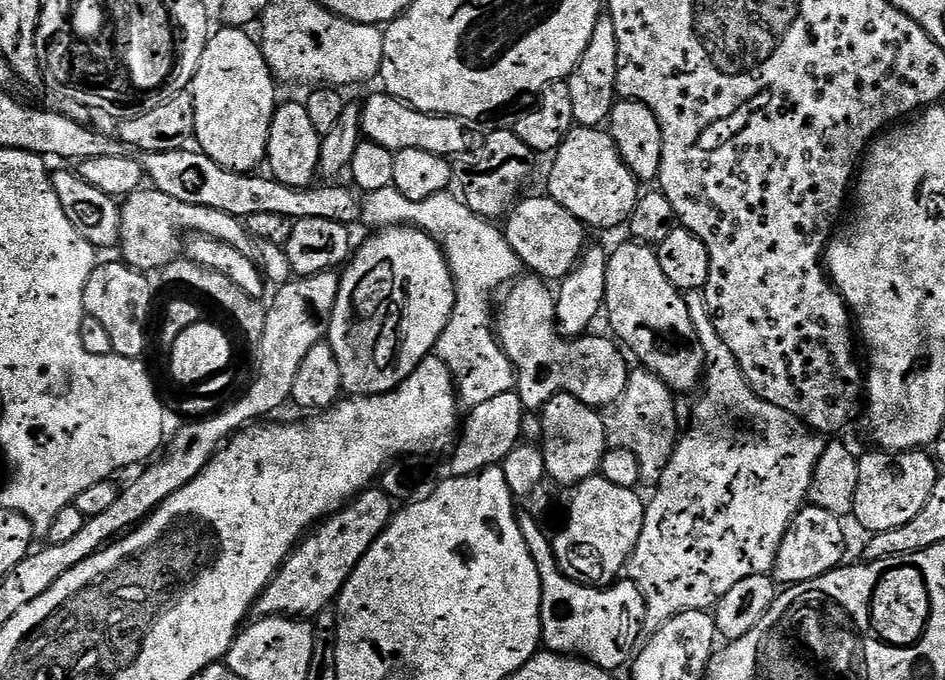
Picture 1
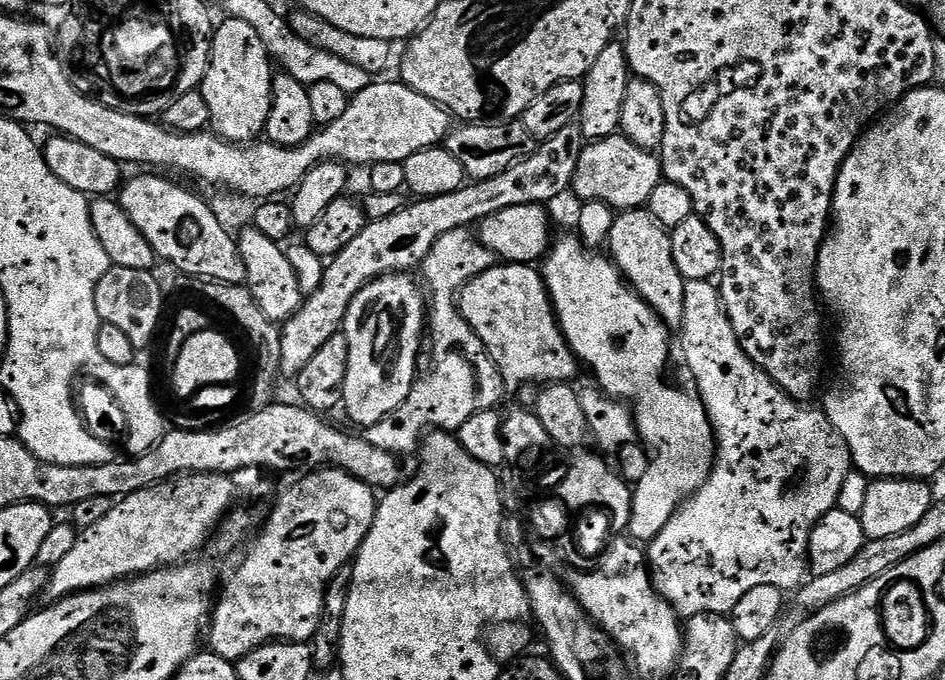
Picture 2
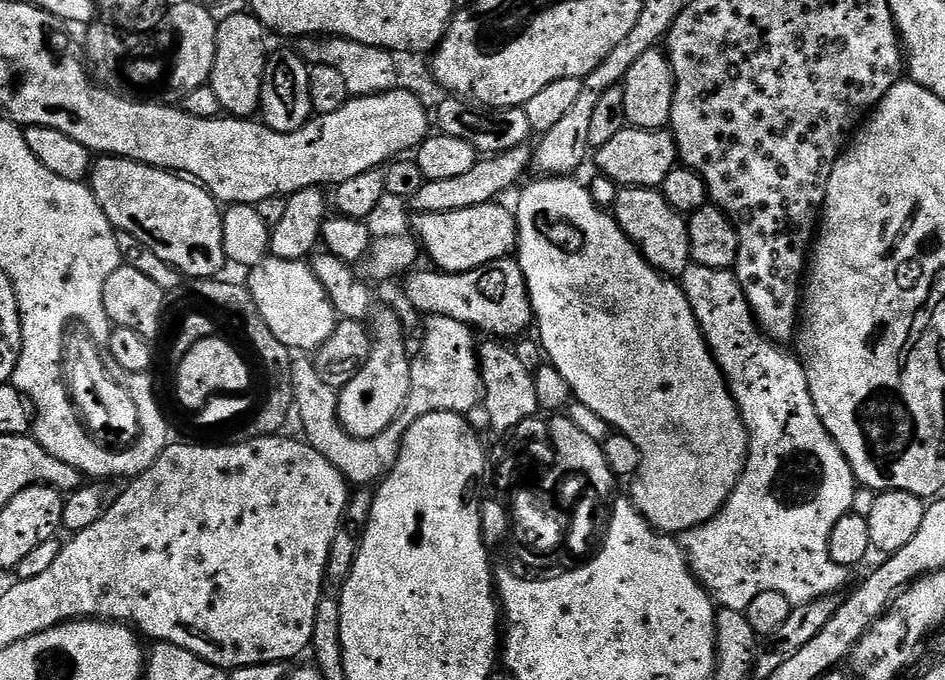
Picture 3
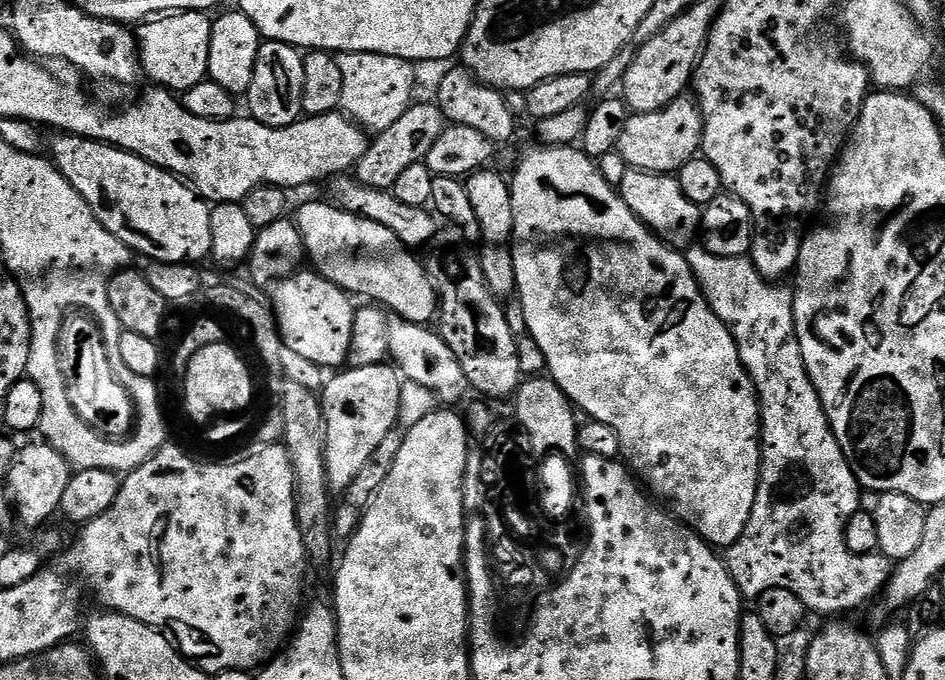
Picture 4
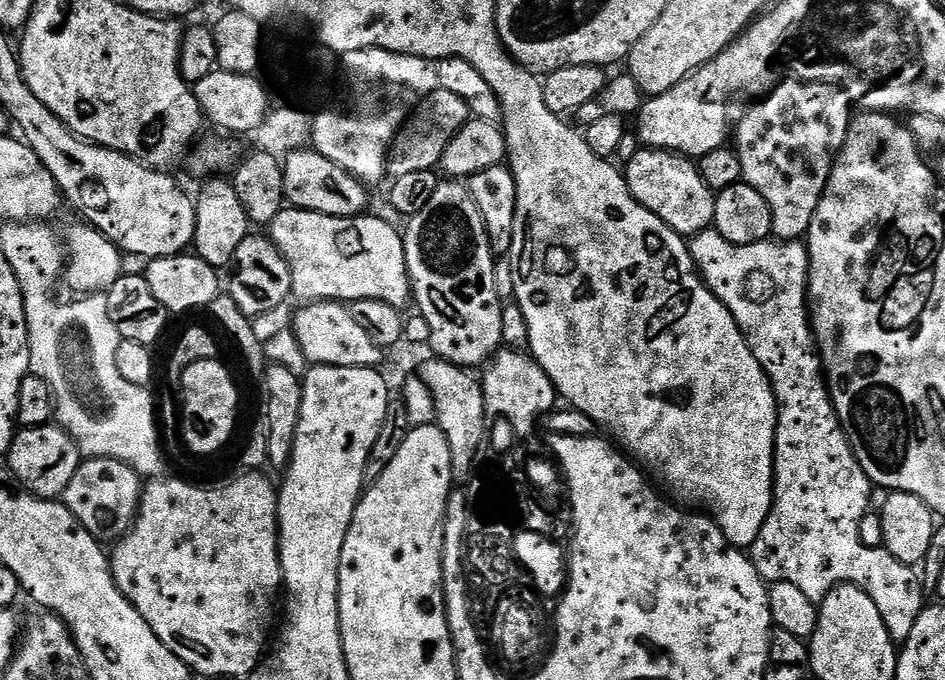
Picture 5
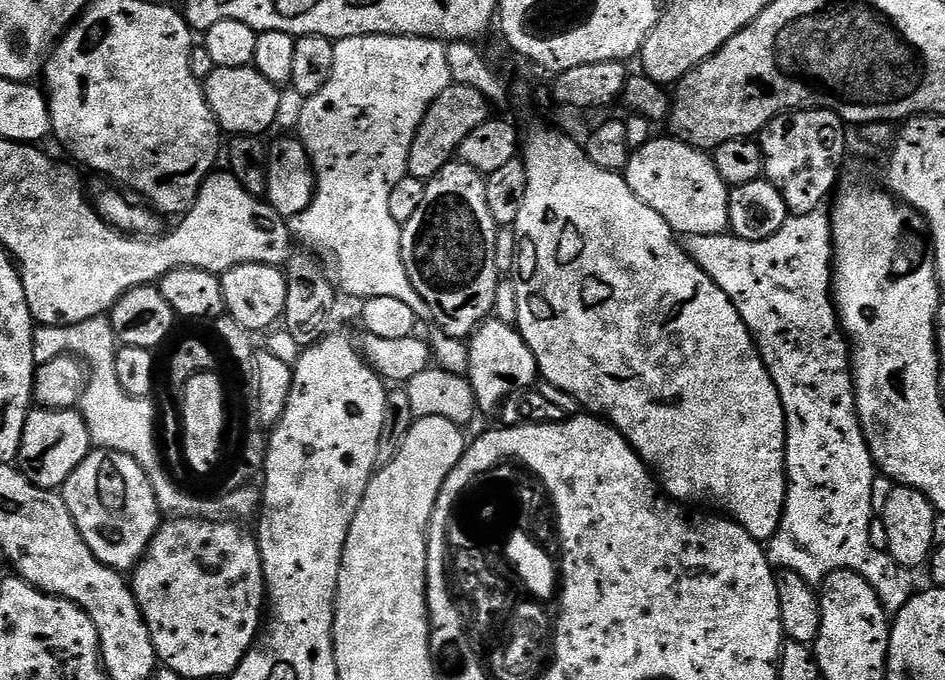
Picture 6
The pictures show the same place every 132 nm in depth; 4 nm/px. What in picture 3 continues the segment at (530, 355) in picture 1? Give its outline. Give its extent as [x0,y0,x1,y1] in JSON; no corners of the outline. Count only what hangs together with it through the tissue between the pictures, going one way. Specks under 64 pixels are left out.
[404,259,534,338]

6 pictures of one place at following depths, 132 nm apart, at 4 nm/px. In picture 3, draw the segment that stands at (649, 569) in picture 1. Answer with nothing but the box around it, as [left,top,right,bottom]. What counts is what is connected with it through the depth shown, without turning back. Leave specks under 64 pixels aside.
[678,263,858,613]

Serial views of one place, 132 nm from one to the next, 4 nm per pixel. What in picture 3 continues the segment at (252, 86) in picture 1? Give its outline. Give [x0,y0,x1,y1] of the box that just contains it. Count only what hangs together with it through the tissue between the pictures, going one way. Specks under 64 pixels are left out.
[210,11,269,118]

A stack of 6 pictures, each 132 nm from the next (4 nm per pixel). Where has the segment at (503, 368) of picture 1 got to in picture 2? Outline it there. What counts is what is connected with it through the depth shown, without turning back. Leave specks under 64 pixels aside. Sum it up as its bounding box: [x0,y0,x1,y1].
[363,228,506,458]

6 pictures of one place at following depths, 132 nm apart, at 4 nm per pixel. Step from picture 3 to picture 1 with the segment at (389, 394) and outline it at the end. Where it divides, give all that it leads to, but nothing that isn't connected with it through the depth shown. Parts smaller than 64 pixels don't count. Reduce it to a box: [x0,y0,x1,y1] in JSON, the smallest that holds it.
[326,226,456,397]

